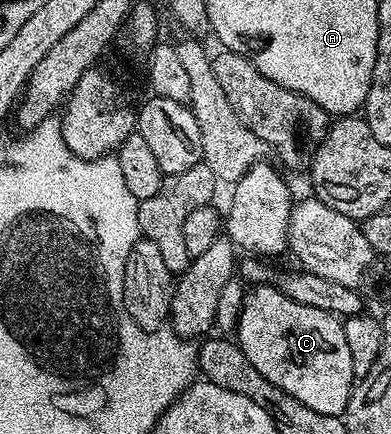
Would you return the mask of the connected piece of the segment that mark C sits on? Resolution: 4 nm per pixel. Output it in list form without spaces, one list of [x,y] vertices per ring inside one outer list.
[[[254,285],[246,292],[246,300],[238,314],[236,328],[238,348],[284,393],[296,397],[296,401],[304,401],[308,409],[316,409],[316,413],[328,413],[341,416],[350,400],[350,392],[355,385],[352,369],[352,353],[348,353],[348,341],[344,341],[344,329],[339,316],[329,315],[324,309],[316,309],[312,305],[300,305],[300,301],[292,301],[279,287],[273,285]]]

